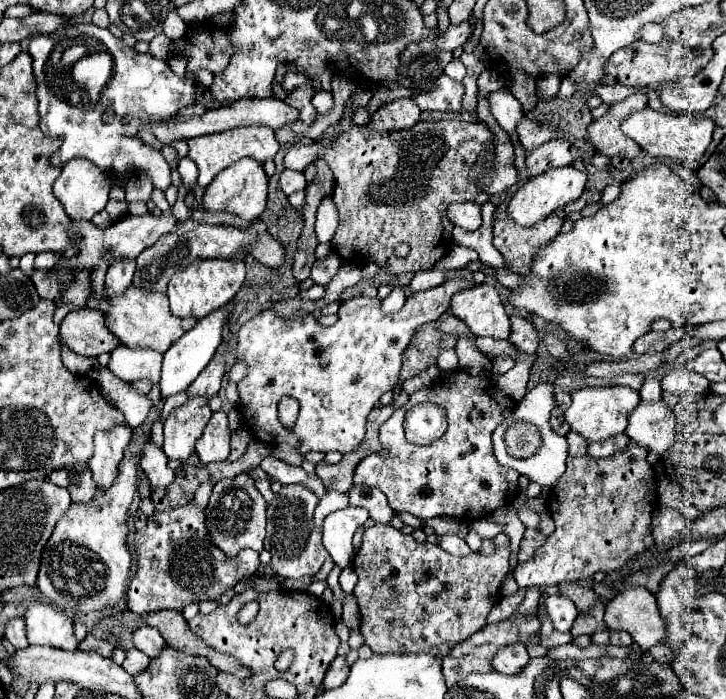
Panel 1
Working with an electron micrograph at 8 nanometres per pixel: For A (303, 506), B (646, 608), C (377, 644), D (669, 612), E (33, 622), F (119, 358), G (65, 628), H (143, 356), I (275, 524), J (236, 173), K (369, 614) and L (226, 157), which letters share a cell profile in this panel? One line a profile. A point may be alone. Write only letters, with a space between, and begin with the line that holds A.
A I
B
C K
D
E G
F H
J
L

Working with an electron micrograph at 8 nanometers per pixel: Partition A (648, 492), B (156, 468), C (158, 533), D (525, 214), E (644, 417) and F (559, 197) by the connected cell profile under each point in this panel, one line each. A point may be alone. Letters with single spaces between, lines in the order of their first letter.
A
B
C
D F
E

